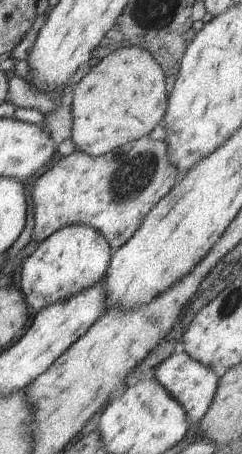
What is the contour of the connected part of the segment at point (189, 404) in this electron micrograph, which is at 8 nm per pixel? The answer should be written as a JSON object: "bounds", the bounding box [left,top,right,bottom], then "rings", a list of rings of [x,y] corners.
{"bounds":[153,352,219,423],"rings":[[[185,352],[173,353],[169,356],[155,370],[153,377],[162,385],[162,388],[165,388],[166,392],[169,392],[174,400],[177,400],[177,403],[185,410],[186,416],[191,418],[193,423],[200,422],[205,417],[215,397],[219,380],[213,370],[201,365]]]}

